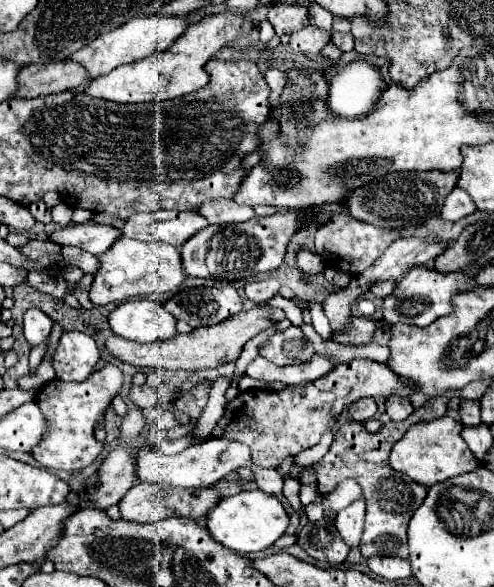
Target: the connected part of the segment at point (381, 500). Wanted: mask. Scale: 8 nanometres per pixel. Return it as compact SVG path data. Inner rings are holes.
M445 397L429 399L423 407L415 409L409 419L405 419L403 423L389 421L381 427L379 433L369 433L361 423L349 421L349 423L341 425L339 431L335 433L335 439L333 439L327 455L321 461L311 465L321 493L331 492L337 483L347 478L355 479L361 485L365 499L367 499L365 531L361 537L363 557L371 557L375 553L395 555L395 557L403 557L403 559L407 557L407 525L411 519L411 509L417 509L423 503L427 489L423 485L415 483L413 479L409 479L407 475L399 475L397 471L393 471L389 465L389 453L391 453L391 447L395 445L395 441L411 425L421 423L421 421L433 421L433 419L439 419L441 415L445 415L445 405L447 405ZM385 537L391 537L395 541L381 541Z

